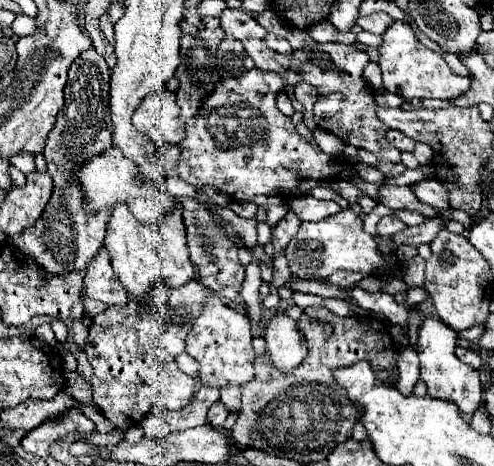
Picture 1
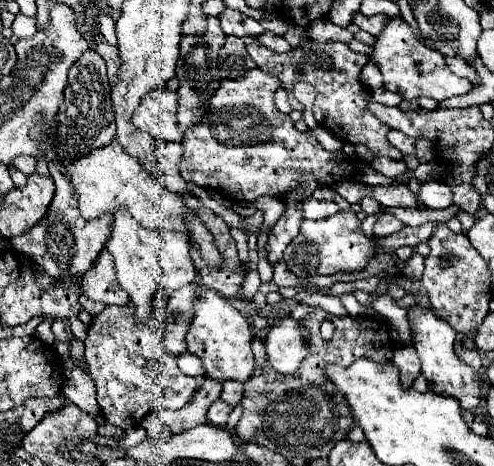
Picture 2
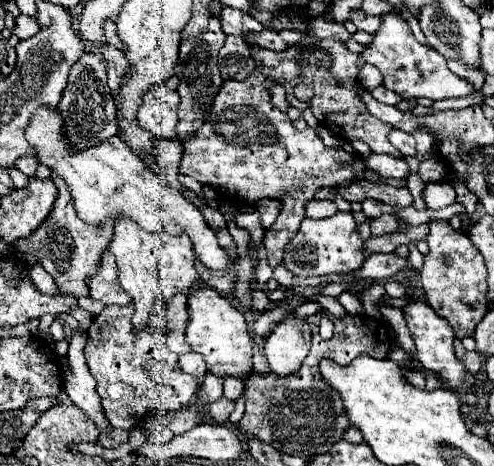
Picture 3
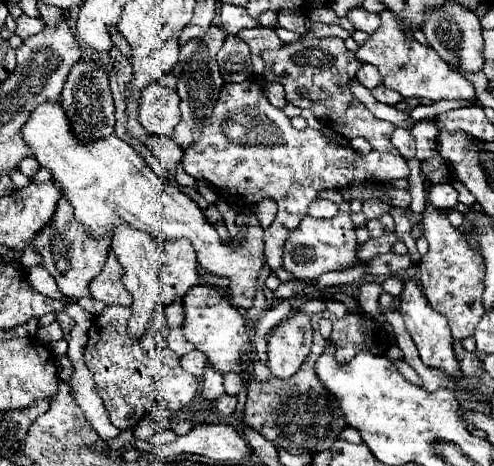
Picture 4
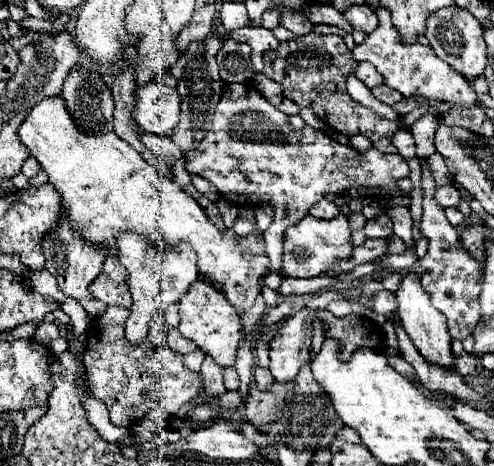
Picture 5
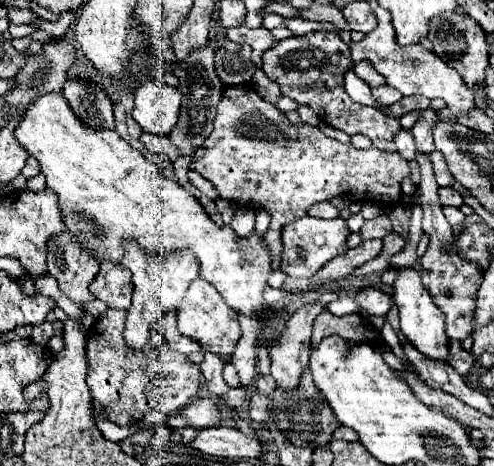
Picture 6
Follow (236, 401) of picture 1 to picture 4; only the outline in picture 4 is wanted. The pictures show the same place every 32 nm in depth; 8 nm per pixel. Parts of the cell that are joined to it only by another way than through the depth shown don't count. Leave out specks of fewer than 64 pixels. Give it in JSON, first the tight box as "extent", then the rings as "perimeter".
{"extent":[224,374,242,396],"perimeter":[[[228,374],[228,376],[224,376],[224,390],[226,390],[228,396],[232,396],[232,394],[240,394],[240,390],[242,390],[242,378],[236,376],[236,374]]]}

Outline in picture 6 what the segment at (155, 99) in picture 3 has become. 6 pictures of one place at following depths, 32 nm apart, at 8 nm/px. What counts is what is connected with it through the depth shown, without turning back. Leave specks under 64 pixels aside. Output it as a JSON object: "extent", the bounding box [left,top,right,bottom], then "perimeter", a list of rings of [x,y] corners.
{"extent":[132,80,180,136],"perimeter":[[[146,80],[134,92],[132,118],[144,132],[168,136],[178,122],[180,112],[180,90],[164,82]]]}

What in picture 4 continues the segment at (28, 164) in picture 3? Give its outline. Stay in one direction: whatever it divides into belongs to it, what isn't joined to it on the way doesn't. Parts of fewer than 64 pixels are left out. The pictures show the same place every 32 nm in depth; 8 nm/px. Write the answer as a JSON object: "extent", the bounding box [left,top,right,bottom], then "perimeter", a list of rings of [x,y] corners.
{"extent":[18,156,40,178],"perimeter":[[[34,156],[24,158],[24,160],[20,162],[20,166],[18,166],[18,170],[20,170],[22,174],[26,174],[28,178],[32,178],[32,176],[38,172],[38,168],[40,168],[40,164],[38,164],[38,160],[36,160]]]}

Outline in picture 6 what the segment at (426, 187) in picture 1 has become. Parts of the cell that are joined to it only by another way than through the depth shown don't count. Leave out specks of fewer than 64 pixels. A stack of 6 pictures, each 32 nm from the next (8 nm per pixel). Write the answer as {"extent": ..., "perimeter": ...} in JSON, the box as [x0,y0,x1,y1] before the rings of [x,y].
{"extent":[438,186,462,208],"perimeter":[[[452,186],[440,188],[440,190],[438,190],[438,200],[440,200],[442,206],[456,206],[456,208],[462,206],[462,196],[460,196],[460,192],[456,192]]]}

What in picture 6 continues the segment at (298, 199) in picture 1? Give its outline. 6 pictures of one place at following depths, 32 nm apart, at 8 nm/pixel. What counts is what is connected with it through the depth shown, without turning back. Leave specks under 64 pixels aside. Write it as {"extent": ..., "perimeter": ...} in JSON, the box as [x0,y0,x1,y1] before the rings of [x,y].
{"extent":[308,200,340,220],"perimeter":[[[326,200],[326,202],[318,202],[318,204],[314,204],[314,206],[308,210],[308,214],[310,214],[310,216],[314,216],[314,218],[332,220],[332,218],[340,216],[340,210],[338,210],[338,208],[334,208],[334,206]]]}

